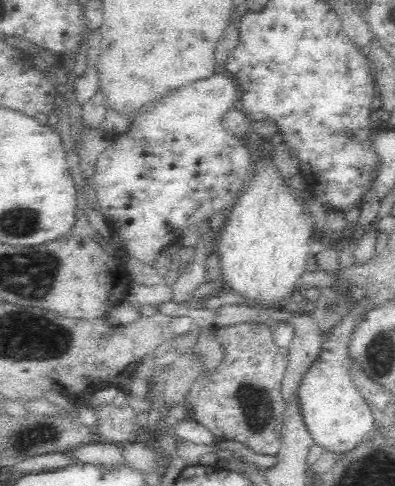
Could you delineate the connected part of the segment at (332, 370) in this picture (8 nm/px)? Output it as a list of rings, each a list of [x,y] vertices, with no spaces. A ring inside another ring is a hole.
[[[359,296],[359,304],[356,306],[354,314],[344,318],[346,322],[322,347],[318,360],[312,364],[298,388],[300,403],[302,403],[301,411],[306,426],[313,436],[314,442],[324,448],[328,458],[358,446],[362,442],[362,438],[371,435],[376,428],[373,409],[356,388],[348,371],[341,366],[344,353],[348,352],[348,343],[353,336],[355,314],[362,310],[368,310],[368,304],[363,296]]]

